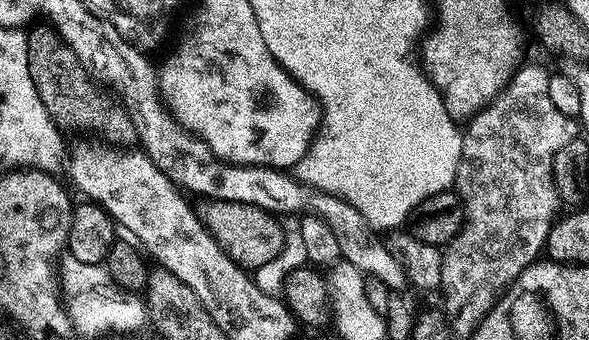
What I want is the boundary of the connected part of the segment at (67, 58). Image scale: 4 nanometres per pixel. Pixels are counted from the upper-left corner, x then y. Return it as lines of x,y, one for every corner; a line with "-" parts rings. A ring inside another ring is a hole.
34,23
27,32
27,64
30,66
31,82
34,83
50,120
59,126
90,124
91,127
98,128
105,135
102,137
110,143
119,146
136,145
137,125
125,105
108,87
94,79
85,64
79,62
79,58
75,58
75,50
71,50
69,43
52,24
40,23

